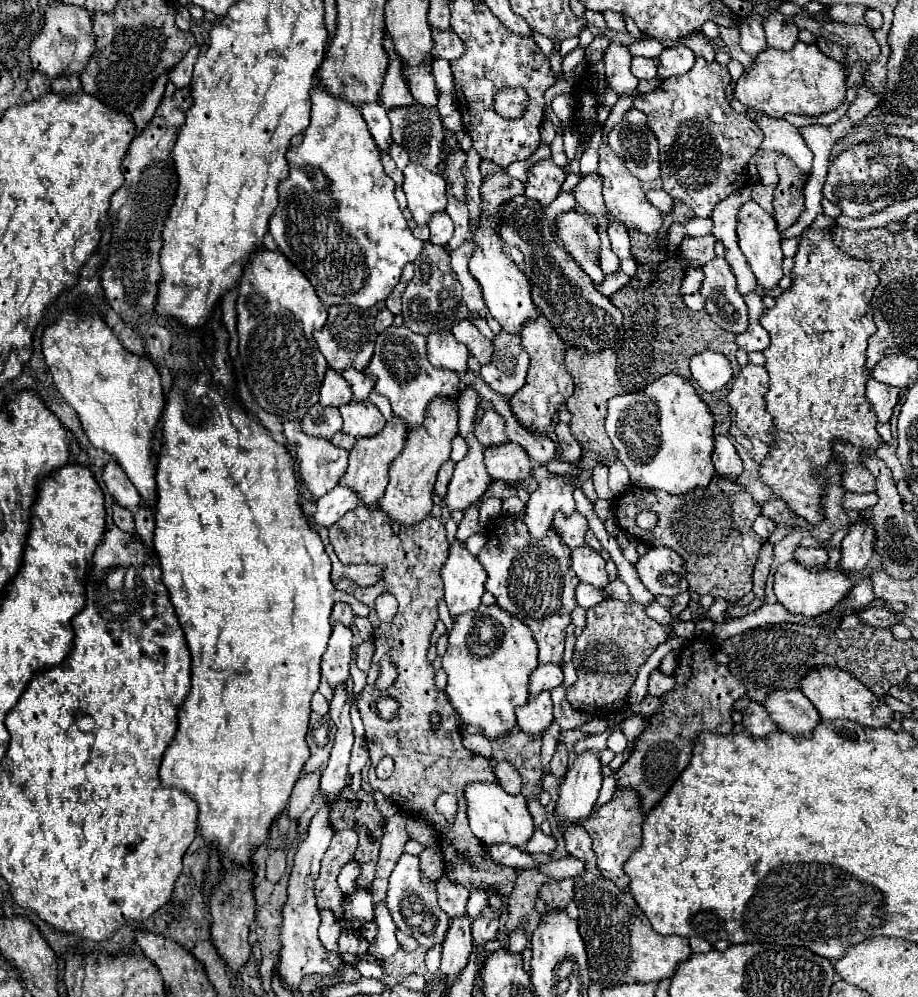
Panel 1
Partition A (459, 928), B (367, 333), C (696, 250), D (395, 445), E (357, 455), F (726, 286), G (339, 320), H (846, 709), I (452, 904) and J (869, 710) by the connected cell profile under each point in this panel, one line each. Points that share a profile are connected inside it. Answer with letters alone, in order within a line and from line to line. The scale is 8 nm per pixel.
A
B G
C
D E
F
H J
I

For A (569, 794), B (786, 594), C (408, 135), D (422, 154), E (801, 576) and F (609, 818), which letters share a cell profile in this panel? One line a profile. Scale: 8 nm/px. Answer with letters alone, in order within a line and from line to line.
A
B E
C D
F

